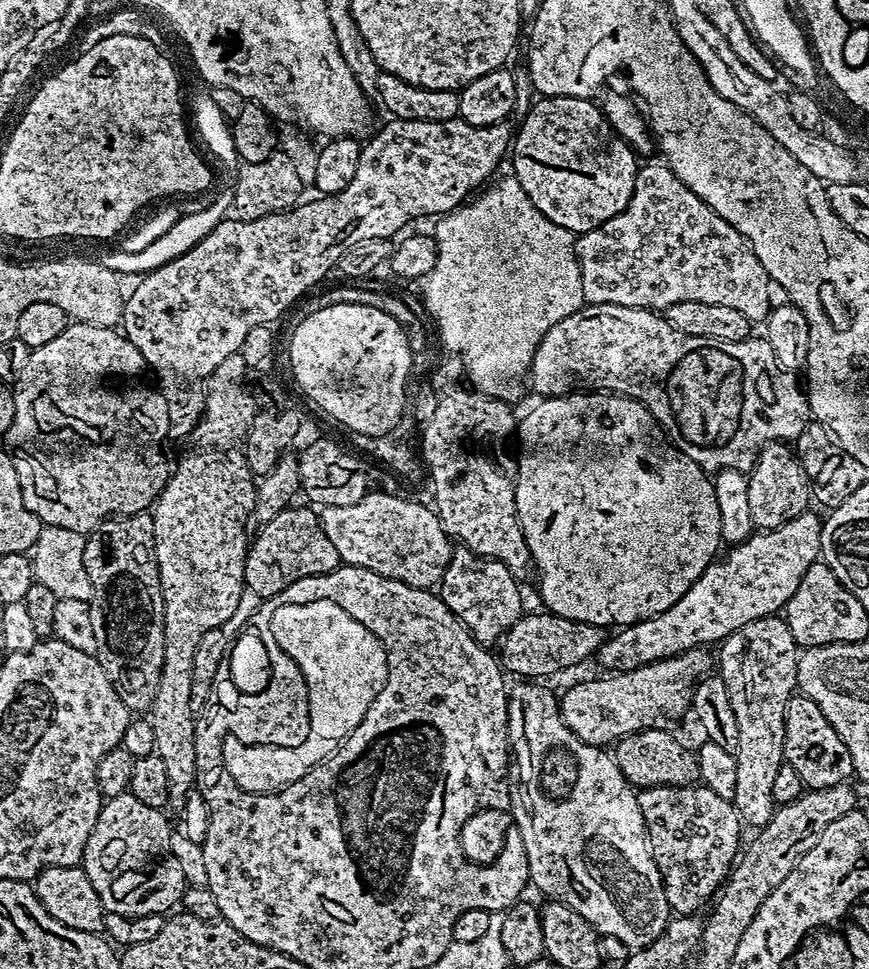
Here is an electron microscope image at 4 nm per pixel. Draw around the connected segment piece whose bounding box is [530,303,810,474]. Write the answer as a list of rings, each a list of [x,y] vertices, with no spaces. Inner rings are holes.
[[[585,303],[584,307],[578,309],[570,318],[562,318],[562,322],[554,322],[550,330],[538,342],[538,350],[534,350],[532,359],[532,370],[530,373],[530,388],[537,392],[537,397],[547,398],[549,396],[566,396],[570,392],[611,392],[618,396],[628,396],[637,400],[656,419],[660,429],[672,444],[686,458],[690,458],[698,465],[703,472],[715,474],[727,468],[736,468],[737,471],[747,473],[760,456],[760,451],[768,444],[777,442],[795,442],[802,430],[810,422],[808,411],[808,397],[805,389],[796,385],[797,377],[791,372],[785,372],[778,366],[774,358],[774,350],[770,350],[770,342],[767,338],[749,338],[738,342],[726,342],[714,338],[698,338],[697,336],[684,336],[682,330],[674,330],[670,322],[664,319],[659,311],[650,308],[631,308],[630,306],[614,306],[613,304],[590,304]]]

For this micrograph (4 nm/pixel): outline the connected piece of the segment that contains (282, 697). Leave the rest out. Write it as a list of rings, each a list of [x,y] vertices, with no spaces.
[[[260,606],[252,616],[251,623],[258,625],[256,632],[265,642],[270,658],[269,682],[257,695],[243,695],[243,706],[238,707],[234,714],[231,713],[228,732],[240,744],[246,745],[272,745],[279,748],[301,748],[306,740],[311,739],[309,690],[306,689],[306,680],[302,676],[298,664],[274,641],[267,624],[272,615],[264,612]]]

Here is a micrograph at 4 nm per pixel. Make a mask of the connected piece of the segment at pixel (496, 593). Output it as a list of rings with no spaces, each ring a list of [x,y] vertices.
[[[456,546],[446,566],[446,574],[438,585],[442,602],[458,617],[476,641],[485,646],[497,643],[525,615],[517,577],[502,562],[479,556],[469,548]]]

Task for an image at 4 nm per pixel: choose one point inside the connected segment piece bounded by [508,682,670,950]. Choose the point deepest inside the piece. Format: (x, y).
(587, 846)

